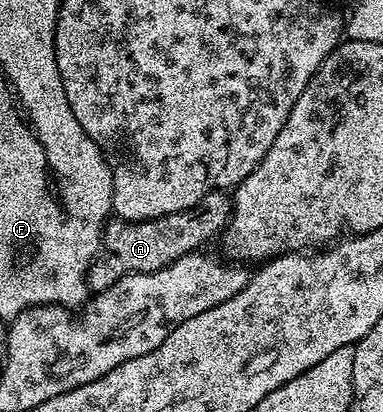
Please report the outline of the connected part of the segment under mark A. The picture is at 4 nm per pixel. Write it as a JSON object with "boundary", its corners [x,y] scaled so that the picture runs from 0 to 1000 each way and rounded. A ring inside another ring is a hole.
{"boundary":[[[551,461],[514,500],[499,500],[493,510],[384,529],[379,539],[285,536],[272,553],[277,612],[264,614],[230,653],[232,701],[245,709],[282,704],[332,665],[389,665],[454,641],[475,621],[540,600],[533,595],[582,561],[603,527],[603,478],[587,464]]]}

